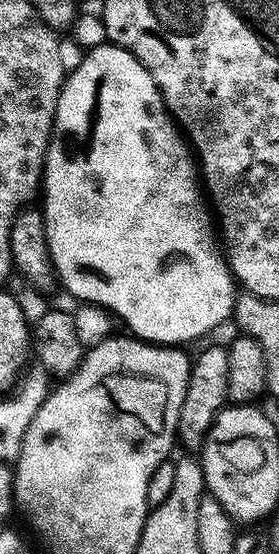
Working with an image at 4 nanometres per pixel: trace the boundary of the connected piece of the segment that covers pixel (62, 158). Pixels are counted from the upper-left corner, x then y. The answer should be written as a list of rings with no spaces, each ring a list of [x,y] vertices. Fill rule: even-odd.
[[[107,42],[91,47],[85,54],[87,56],[75,66],[74,73],[65,77],[62,90],[58,94],[54,129],[50,135],[50,145],[42,171],[40,211],[46,228],[47,248],[57,273],[57,283],[62,288],[66,287],[67,294],[75,296],[78,299],[76,301],[106,308],[119,321],[122,319],[137,339],[146,340],[150,344],[186,346],[189,340],[198,340],[201,336],[208,335],[213,328],[220,327],[225,320],[229,321],[236,299],[236,281],[229,264],[226,263],[219,237],[216,235],[211,209],[200,187],[200,176],[196,171],[191,145],[184,139],[174,117],[166,111],[166,103],[162,101],[156,82],[152,82],[152,74],[144,70],[144,66],[132,53]]]

